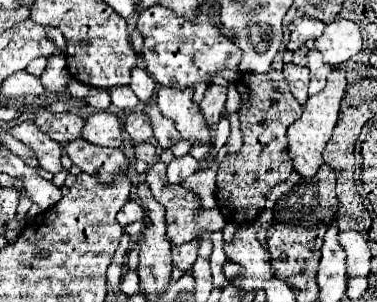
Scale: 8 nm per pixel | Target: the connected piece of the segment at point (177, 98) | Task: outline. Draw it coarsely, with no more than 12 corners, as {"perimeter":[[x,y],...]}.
{"perimeter":[[161,86],[157,106],[183,140],[211,140],[193,88]]}

